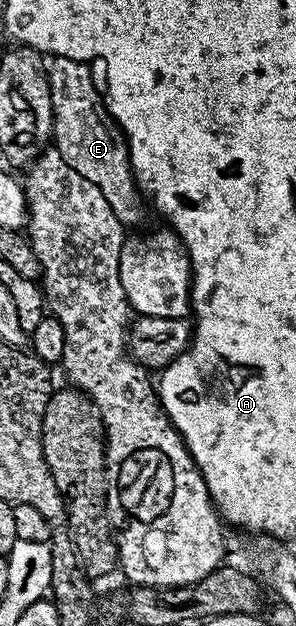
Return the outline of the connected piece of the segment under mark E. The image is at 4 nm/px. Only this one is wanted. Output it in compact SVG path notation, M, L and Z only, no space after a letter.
M65 56L55 57L47 65L48 85L52 95L52 136L54 146L66 158L66 162L86 182L94 182L102 192L102 198L110 204L110 210L121 224L131 226L144 216L142 193L136 186L132 174L132 163L128 157L128 141L108 113L105 97L96 89L96 80L87 63L71 60Z

